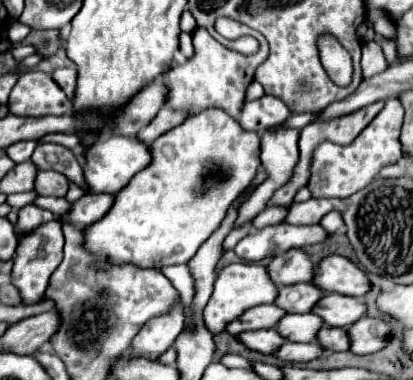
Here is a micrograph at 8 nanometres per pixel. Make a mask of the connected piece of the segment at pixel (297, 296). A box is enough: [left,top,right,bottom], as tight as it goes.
[274,283,322,313]

